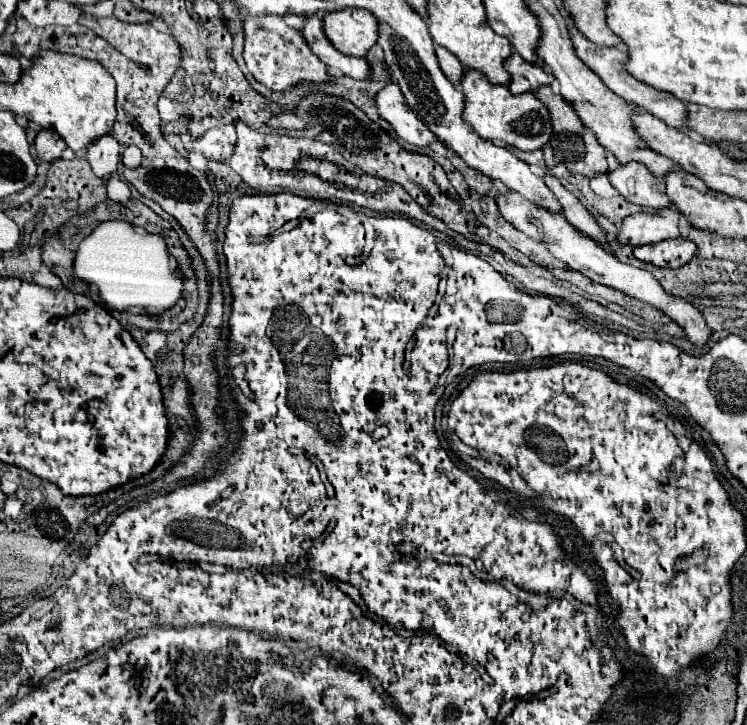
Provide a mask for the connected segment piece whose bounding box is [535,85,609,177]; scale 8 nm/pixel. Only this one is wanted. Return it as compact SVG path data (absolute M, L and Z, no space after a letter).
M549 85L539 87L535 91L537 99L547 107L549 115L551 115L551 125L553 125L553 135L551 135L551 149L557 157L557 161L565 163L569 167L571 173L579 173L585 177L593 177L597 171L607 171L607 161L605 161L605 149L597 143L594 133L577 117L577 113L573 111L573 107L569 105L569 101L565 101L561 95L555 95L553 89Z

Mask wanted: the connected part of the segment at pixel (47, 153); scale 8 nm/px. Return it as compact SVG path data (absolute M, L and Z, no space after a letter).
M41 129L35 137L35 153L43 161L55 161L67 149L65 141L51 129Z

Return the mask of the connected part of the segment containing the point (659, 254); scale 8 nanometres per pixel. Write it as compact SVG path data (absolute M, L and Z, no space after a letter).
M677 237L677 239L665 239L661 243L653 245L641 245L633 249L633 255L641 261L655 263L659 267L681 267L685 265L693 255L697 247L693 241Z

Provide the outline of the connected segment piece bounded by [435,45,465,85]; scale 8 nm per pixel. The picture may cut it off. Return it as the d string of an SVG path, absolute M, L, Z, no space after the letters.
M435 45L435 55L437 55L437 61L439 61L439 67L441 71L445 73L445 77L453 83L453 85L459 85L459 77L463 75L463 65L441 45Z

